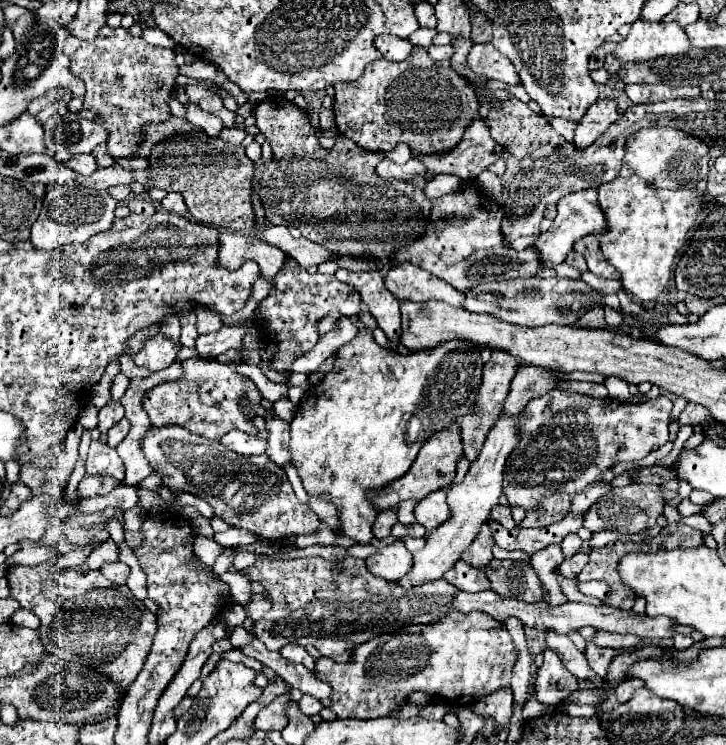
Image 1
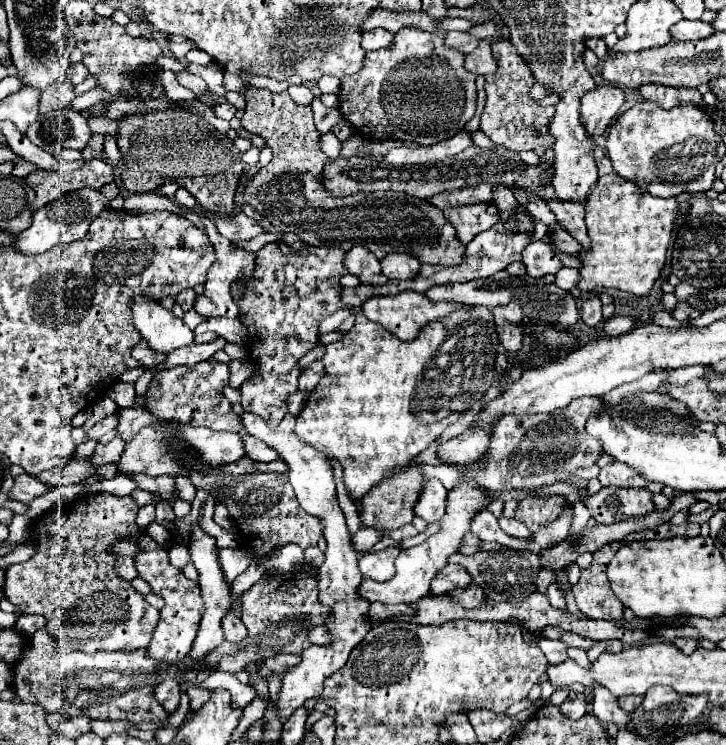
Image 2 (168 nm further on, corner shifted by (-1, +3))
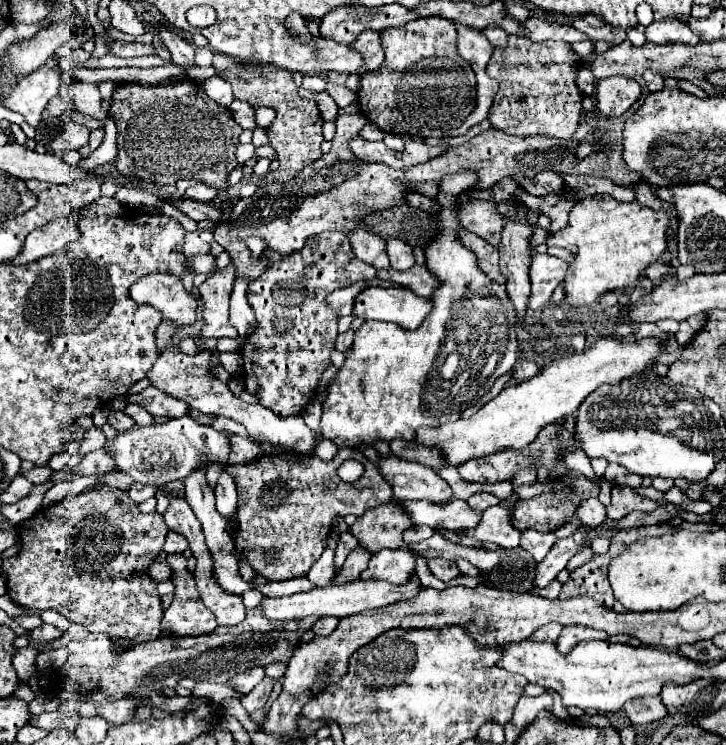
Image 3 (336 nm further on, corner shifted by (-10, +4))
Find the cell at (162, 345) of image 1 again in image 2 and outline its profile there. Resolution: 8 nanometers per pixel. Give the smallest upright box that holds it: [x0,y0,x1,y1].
[133,295,193,353]

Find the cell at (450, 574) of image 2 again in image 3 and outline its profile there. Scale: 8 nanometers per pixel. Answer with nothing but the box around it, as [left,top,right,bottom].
[428,558,460,582]

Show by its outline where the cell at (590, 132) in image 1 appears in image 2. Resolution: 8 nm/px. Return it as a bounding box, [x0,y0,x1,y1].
[581,85,625,137]

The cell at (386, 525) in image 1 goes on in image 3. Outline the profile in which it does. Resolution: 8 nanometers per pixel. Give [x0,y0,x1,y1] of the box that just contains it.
[336,546,372,582]

